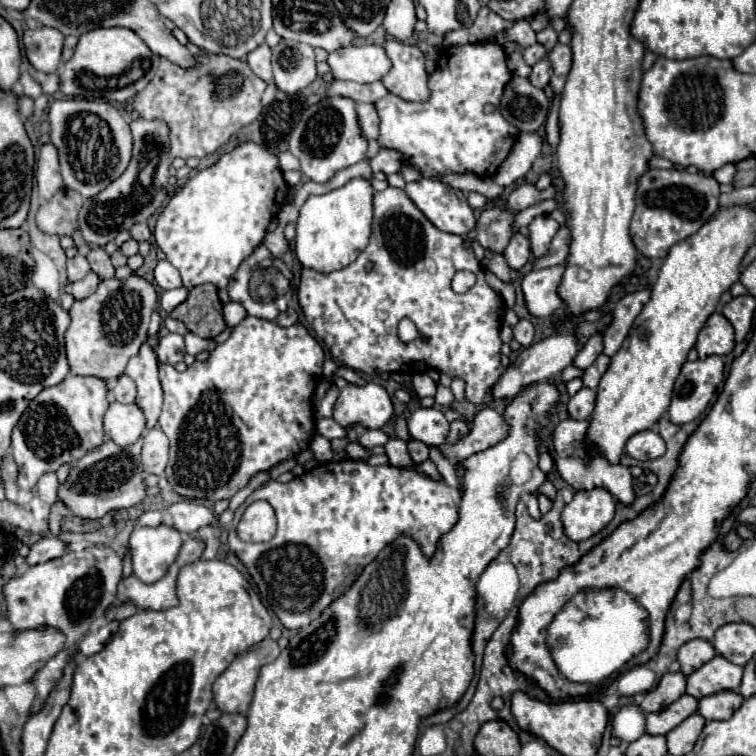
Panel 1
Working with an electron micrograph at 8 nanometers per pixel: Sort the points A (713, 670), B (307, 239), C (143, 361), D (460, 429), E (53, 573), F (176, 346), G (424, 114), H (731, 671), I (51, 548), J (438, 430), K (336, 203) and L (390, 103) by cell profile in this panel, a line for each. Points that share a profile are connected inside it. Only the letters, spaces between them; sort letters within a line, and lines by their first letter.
A H
B K
C
D
E
F
G L
I
J

